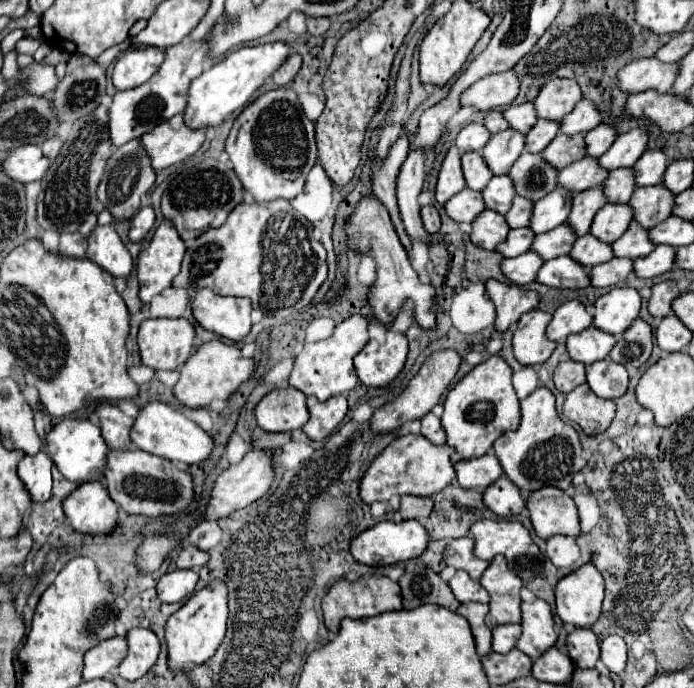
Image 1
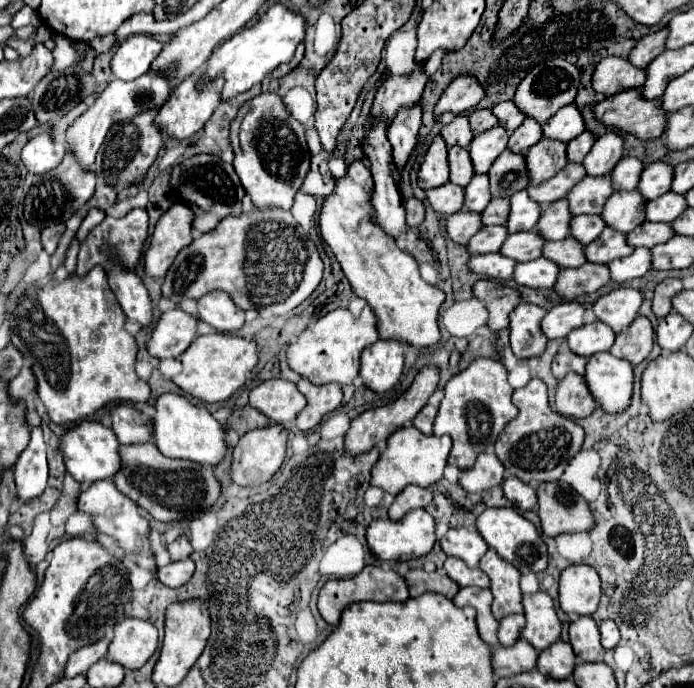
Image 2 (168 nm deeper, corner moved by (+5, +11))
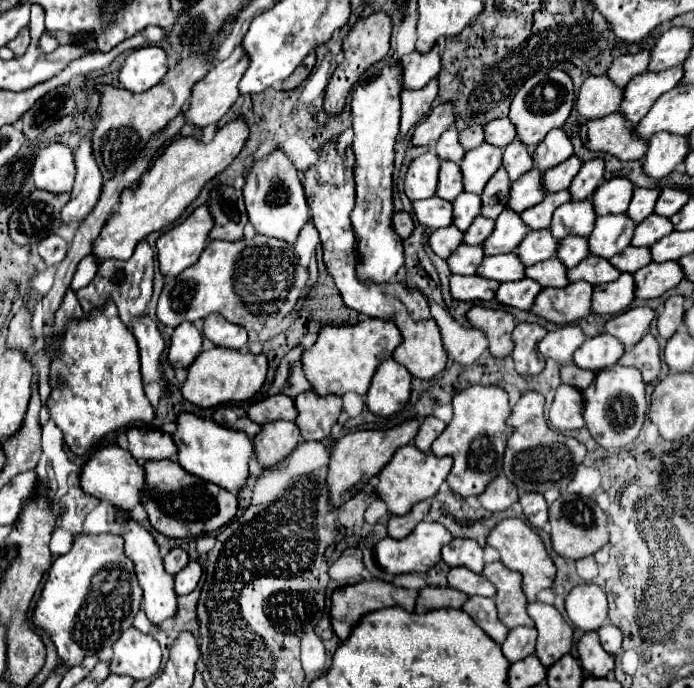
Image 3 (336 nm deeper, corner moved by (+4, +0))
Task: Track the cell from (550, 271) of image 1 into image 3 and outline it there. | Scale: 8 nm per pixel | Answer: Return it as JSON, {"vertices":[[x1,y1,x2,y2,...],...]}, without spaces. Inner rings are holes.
{"vertices":[[522,279,516,283,502,283,496,291,496,301,506,307,516,307,516,309,530,309,536,295,540,291,540,285,534,283,532,279]]}

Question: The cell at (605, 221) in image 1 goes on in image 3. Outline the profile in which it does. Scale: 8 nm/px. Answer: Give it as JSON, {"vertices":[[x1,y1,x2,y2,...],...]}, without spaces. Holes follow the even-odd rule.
{"vertices":[[586,237,562,239,558,243,556,257,560,259,560,263,564,263,566,269,576,267,576,263,580,263,584,257,588,257,588,241,586,241]]}

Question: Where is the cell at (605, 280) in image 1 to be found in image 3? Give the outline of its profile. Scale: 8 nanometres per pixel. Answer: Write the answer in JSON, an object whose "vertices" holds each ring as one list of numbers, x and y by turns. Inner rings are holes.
{"vertices":[[578,281,564,289,542,289,530,311,554,325,574,323,592,313,592,285]]}

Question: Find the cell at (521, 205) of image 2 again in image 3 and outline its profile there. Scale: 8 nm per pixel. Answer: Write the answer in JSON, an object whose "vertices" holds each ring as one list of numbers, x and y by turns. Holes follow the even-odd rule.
{"vertices":[[502,211,496,219,492,235,484,241,484,255,500,255,500,253,512,253,524,235,528,233,528,227,522,223,520,215,514,211]]}

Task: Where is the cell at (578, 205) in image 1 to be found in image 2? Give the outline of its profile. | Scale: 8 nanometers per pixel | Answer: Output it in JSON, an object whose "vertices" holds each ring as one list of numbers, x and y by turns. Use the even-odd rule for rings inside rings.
{"vertices":[[567,198,555,200,555,204,549,204,547,210,543,210,539,224,535,230,545,240,563,240,569,236,571,230,571,210,567,208]]}

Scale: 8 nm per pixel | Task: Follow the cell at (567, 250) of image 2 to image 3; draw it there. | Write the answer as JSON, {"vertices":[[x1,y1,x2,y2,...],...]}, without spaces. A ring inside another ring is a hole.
{"vertices":[[546,259,544,263,536,263,532,267,526,267,524,275,536,283,540,283,540,287,548,289,548,287,566,287,568,279,566,279,566,267,556,259]]}

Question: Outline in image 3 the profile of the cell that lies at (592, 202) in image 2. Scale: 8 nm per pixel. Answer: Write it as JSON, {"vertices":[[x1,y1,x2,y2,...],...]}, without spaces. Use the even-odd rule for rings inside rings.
{"vertices":[[588,199,584,201,568,201,560,205,552,217,550,233,560,241,568,235,580,235,588,237,592,233,596,221,594,207]]}

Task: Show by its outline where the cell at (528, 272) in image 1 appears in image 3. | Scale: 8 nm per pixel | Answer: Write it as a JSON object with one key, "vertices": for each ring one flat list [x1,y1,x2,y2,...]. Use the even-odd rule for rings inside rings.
{"vertices":[[452,275,450,277,450,295,454,301,492,301,500,283,480,279,478,275]]}

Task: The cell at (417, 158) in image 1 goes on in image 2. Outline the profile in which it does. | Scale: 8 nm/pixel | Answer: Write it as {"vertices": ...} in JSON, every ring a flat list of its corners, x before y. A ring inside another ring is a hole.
{"vertices":[[421,106,401,108,387,130,387,138,393,146,393,160,399,170,405,168,413,148,417,146,417,134,421,128]]}

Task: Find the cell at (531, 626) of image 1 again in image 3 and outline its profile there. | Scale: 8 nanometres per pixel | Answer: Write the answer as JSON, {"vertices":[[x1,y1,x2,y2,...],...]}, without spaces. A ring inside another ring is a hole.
{"vertices":[[528,603,528,615,534,619,538,631,536,655,544,667,550,667,570,651,572,627,564,621,556,607,546,603]]}

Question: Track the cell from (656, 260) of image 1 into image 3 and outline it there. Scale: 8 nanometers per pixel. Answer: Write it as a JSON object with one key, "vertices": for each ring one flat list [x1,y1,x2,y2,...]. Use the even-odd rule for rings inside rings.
{"vertices":[[624,273,620,279,608,285,600,285,592,293,592,313,600,315,618,315,634,299,634,277]]}

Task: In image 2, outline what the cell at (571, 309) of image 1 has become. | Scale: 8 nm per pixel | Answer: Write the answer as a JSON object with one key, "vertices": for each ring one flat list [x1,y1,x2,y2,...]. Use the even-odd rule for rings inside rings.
{"vertices":[[571,300,571,302,555,304,543,318,541,328,547,338,561,340,567,338,567,334,573,328,579,328,583,324,585,324,585,308,579,302]]}

